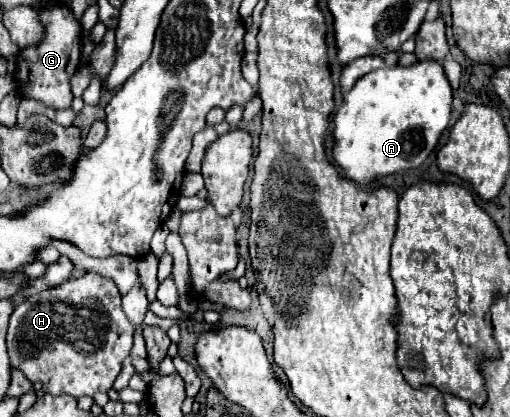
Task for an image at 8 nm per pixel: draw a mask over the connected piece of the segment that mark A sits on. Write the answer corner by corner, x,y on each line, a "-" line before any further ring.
420,60
410,66
392,66
378,68
362,76
356,86
344,96
344,104
334,114
334,160
344,168
348,178
370,184
378,176
388,176
400,170
418,168
428,154
436,148
440,134
446,130
452,116
452,100
454,92
450,80
440,62
436,60

